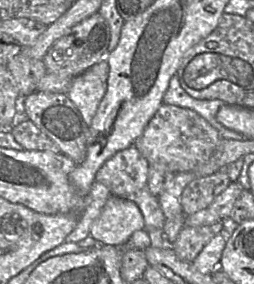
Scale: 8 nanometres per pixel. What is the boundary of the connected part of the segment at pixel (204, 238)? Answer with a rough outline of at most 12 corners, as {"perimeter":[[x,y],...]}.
{"perimeter":[[221,221],[184,226],[174,243],[179,259],[192,263],[222,230]]}

